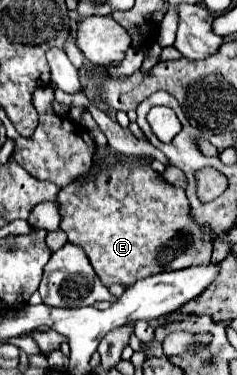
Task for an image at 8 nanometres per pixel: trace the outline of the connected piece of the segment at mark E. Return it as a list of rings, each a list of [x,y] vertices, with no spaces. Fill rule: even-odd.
[[[97,148],[93,154],[93,166],[85,176],[79,176],[69,186],[61,188],[57,194],[61,230],[67,234],[69,242],[81,246],[95,268],[103,284],[135,284],[141,278],[167,270],[183,270],[191,266],[207,266],[211,258],[211,230],[201,228],[189,216],[189,200],[183,188],[171,186],[161,174],[157,174],[149,164],[139,162],[135,156],[125,156],[115,150]],[[107,154],[115,154],[111,166],[101,166]]]

